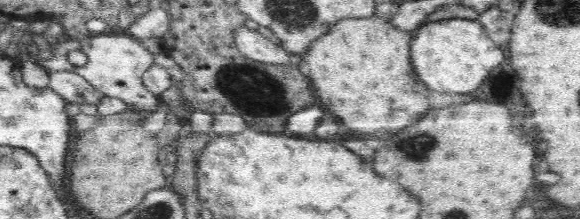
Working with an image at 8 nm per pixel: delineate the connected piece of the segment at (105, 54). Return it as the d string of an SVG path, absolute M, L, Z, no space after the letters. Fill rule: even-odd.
M105 31L101 34L93 34L91 38L74 40L62 38L60 43L54 45L50 59L37 57L32 59L36 64L42 66L46 72L70 71L88 80L96 89L102 91L108 97L118 97L122 99L129 109L149 113L162 103L158 100L158 95L148 91L142 81L143 73L154 64L154 54L150 53L140 40L133 38L126 32L109 34ZM70 51L82 51L88 61L84 66L74 66L67 60Z

